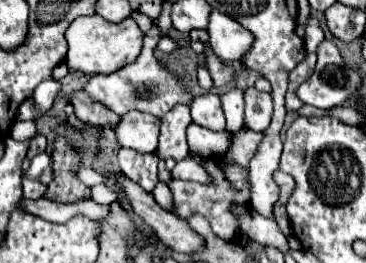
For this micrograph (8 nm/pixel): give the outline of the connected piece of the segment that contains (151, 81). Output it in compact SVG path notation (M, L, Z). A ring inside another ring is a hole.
M145 36L143 42L143 50L137 56L137 62L131 62L129 66L113 72L113 74L97 74L93 78L89 78L85 92L103 102L107 108L111 108L117 114L127 114L129 110L139 110L139 112L147 112L153 116L163 116L165 112L169 112L175 104L187 104L191 106L193 102L193 92L187 88L187 84L183 82L181 76L169 72L153 54L153 38Z

